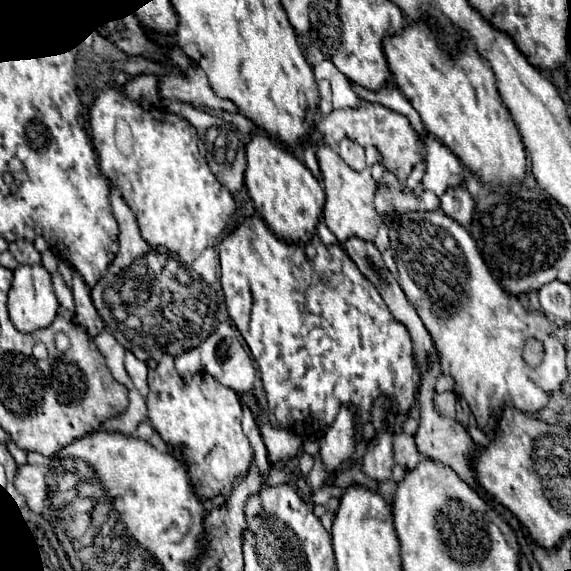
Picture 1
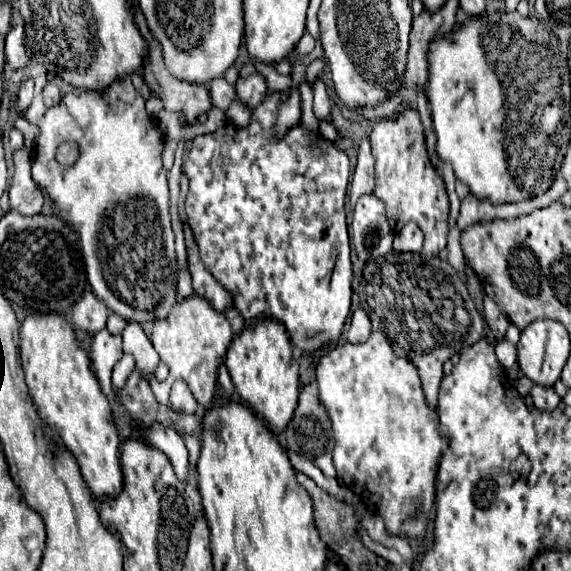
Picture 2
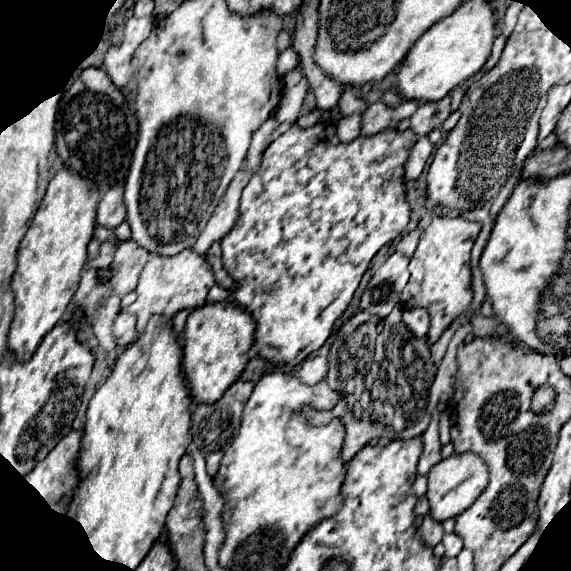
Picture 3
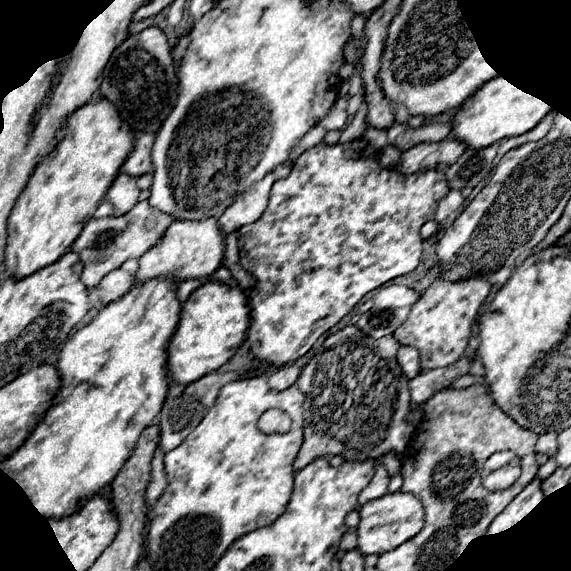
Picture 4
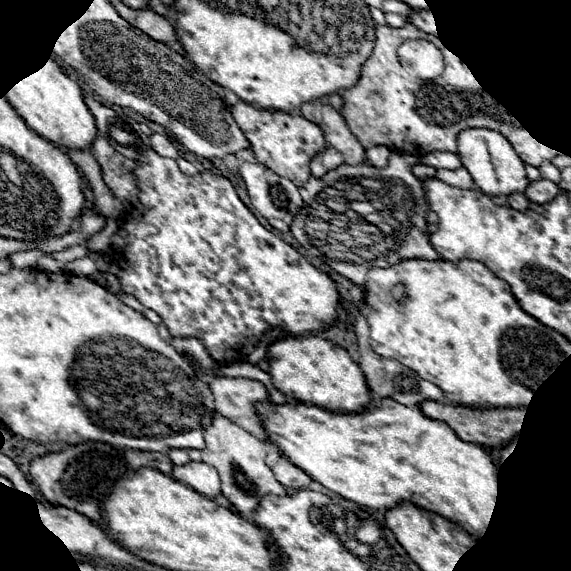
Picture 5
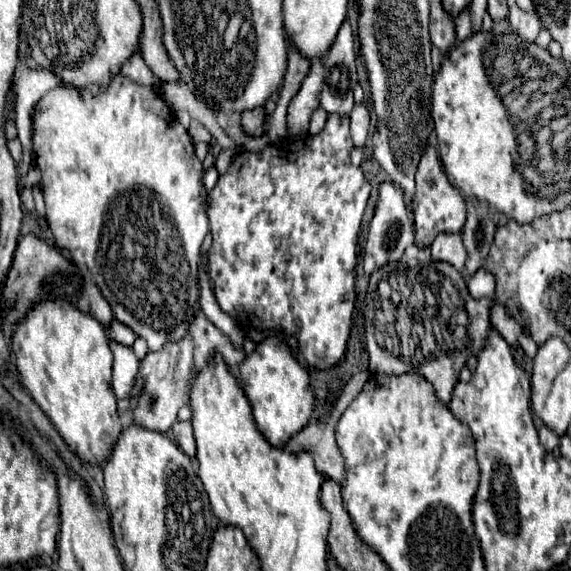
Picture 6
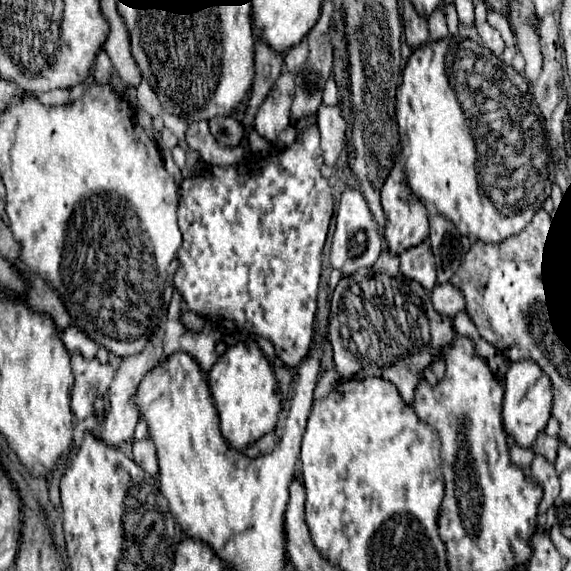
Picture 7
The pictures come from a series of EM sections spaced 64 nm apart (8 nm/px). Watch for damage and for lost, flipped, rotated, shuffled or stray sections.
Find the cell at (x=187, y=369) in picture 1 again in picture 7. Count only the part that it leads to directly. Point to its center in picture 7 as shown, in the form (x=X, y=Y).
(x=418, y=264)

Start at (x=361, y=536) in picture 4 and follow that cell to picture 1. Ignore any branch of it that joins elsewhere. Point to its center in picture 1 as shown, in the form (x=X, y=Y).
(x=31, y=305)

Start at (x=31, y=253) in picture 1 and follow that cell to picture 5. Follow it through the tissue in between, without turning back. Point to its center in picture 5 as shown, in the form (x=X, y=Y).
(x=543, y=191)

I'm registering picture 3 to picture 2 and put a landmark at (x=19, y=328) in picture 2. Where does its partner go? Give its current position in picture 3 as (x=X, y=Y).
(x=49, y=178)

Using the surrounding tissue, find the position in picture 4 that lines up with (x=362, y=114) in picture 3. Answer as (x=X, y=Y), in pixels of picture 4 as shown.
(x=403, y=140)

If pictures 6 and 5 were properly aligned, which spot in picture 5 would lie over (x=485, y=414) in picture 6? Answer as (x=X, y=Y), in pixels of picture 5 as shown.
(x=471, y=235)

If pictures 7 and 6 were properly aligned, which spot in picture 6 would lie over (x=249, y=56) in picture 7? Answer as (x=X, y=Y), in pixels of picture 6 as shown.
(x=286, y=57)

